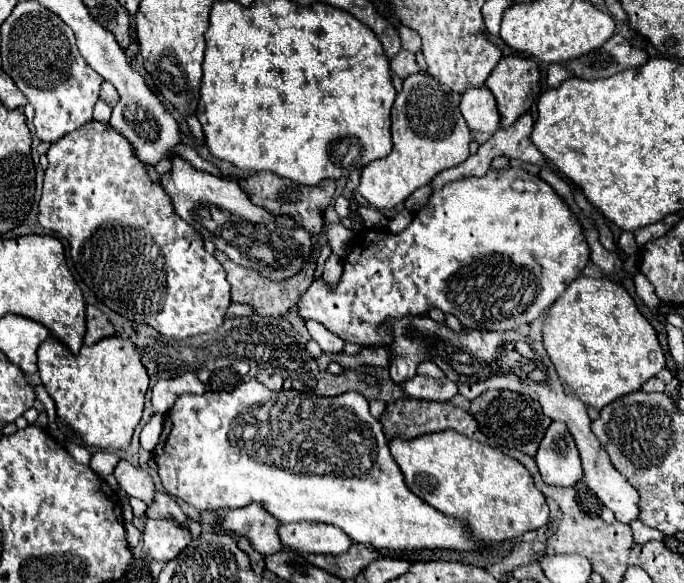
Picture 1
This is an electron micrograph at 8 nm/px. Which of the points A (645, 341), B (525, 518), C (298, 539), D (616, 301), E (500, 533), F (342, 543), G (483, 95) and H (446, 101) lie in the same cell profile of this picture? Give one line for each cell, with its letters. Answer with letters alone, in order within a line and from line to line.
A D
B E
C F
G
H

